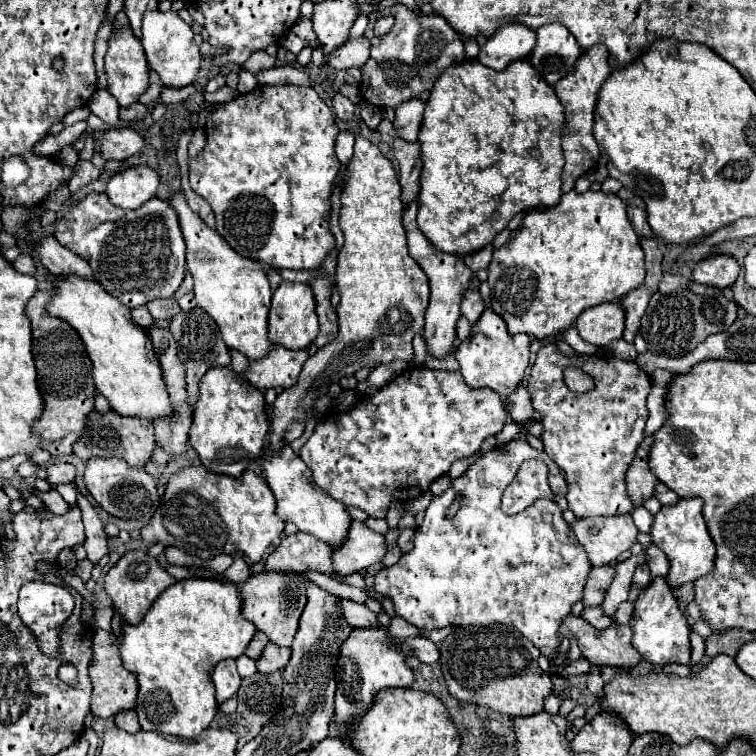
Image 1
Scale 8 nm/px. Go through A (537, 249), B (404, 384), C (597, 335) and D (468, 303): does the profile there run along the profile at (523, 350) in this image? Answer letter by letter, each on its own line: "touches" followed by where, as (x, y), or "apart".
A: touches (507, 326)
B: touches (480, 387)
C: apart
D: touches (479, 317)

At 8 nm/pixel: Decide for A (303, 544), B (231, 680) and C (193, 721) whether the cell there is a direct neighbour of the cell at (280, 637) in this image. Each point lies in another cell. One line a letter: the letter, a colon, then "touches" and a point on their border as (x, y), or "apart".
A: touches (283, 571)
B: apart
C: touches (242, 607)

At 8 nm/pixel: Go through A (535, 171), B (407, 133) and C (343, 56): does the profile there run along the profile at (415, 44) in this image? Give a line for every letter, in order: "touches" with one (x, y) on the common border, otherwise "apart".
A: touches (444, 71)
B: touches (407, 100)
C: touches (370, 50)

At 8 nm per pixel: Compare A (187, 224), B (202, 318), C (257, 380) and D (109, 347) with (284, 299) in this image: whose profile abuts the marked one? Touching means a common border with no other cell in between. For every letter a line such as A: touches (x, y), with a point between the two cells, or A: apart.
A: touches (268, 321)
B: apart
C: touches (291, 349)
D: apart

